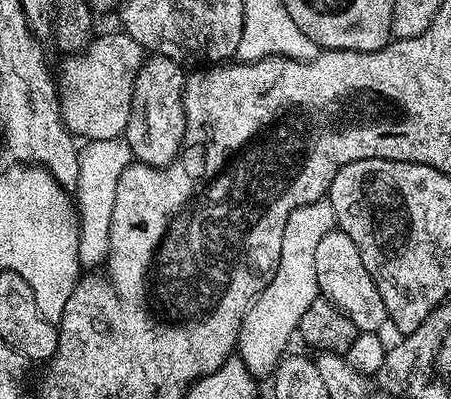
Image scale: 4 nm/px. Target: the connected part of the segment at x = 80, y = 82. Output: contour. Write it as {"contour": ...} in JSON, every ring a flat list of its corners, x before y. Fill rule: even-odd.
{"contour":[[122,32,102,34,100,33,82,54,66,59,67,63,63,66,63,82,61,78,63,122,72,135,93,142,97,140,113,140,126,131,129,116,131,115,131,105,133,104,135,81,145,61,143,46,137,44,137,40,133,40,128,34]]}

